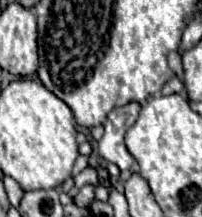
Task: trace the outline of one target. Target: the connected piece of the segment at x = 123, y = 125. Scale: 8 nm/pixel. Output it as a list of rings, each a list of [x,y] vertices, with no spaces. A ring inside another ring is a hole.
[[[136,102],[112,110],[112,114],[108,114],[108,120],[104,122],[104,136],[98,142],[100,156],[106,162],[117,165],[121,171],[131,170],[135,166],[135,160],[125,146],[124,134],[136,122],[138,112],[140,106]]]

